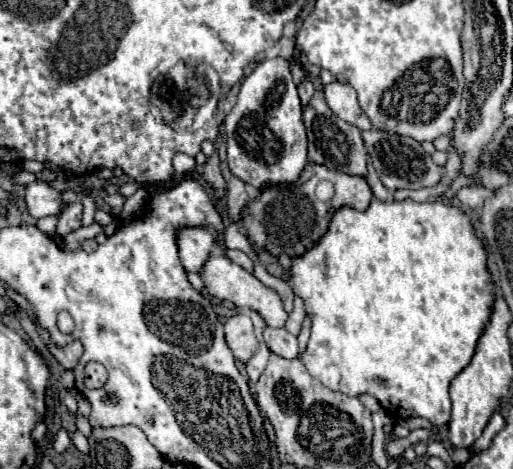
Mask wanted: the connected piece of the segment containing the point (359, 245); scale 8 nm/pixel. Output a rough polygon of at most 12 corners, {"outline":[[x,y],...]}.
{"outline":[[336,210],[284,270],[300,360],[396,420],[450,420],[494,302],[470,218]]}

